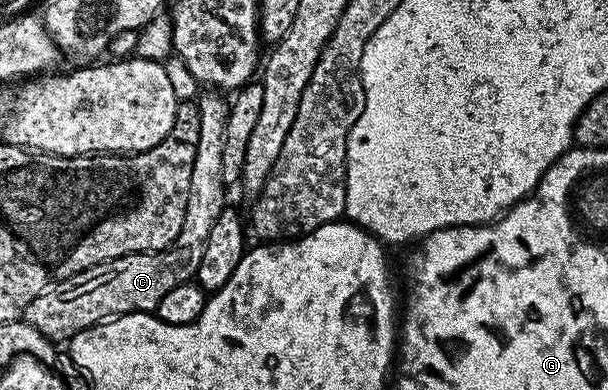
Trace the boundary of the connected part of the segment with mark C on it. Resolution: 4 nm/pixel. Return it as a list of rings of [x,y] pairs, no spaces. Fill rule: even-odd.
[[[217,89],[202,92],[195,99],[199,109],[199,146],[195,149],[195,165],[191,167],[191,193],[187,193],[187,213],[179,237],[175,237],[172,245],[163,251],[124,255],[100,263],[64,279],[62,283],[53,284],[48,291],[35,297],[35,301],[27,305],[24,322],[39,329],[39,333],[51,341],[68,341],[83,329],[119,315],[130,315],[133,311],[156,312],[159,301],[163,301],[170,289],[188,283],[196,276],[207,236],[227,205],[227,184],[223,181],[223,133],[227,130],[230,100]]]

